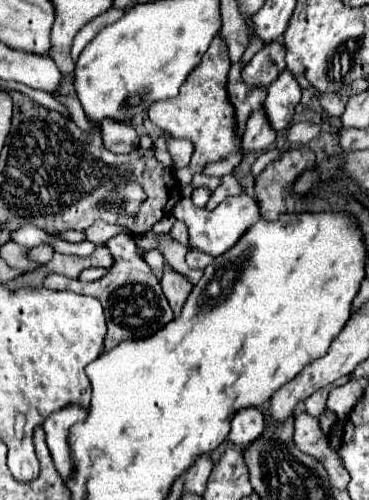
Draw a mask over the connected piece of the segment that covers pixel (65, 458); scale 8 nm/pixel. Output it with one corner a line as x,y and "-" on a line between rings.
68,405
66,409
60,409
58,413
50,413
46,421
42,423
46,431
46,443
52,453
54,465
60,471
62,479
70,477
72,471
72,459
70,459
70,447
68,447
68,429
86,419
86,409
80,405

